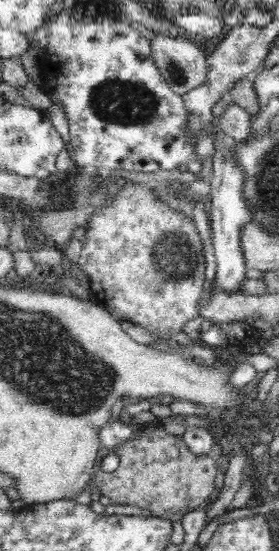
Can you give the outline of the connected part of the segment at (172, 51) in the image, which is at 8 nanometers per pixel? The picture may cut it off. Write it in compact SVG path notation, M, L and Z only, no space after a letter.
M155 35L152 56L173 92L182 96L206 83L207 56L200 45L186 39Z

